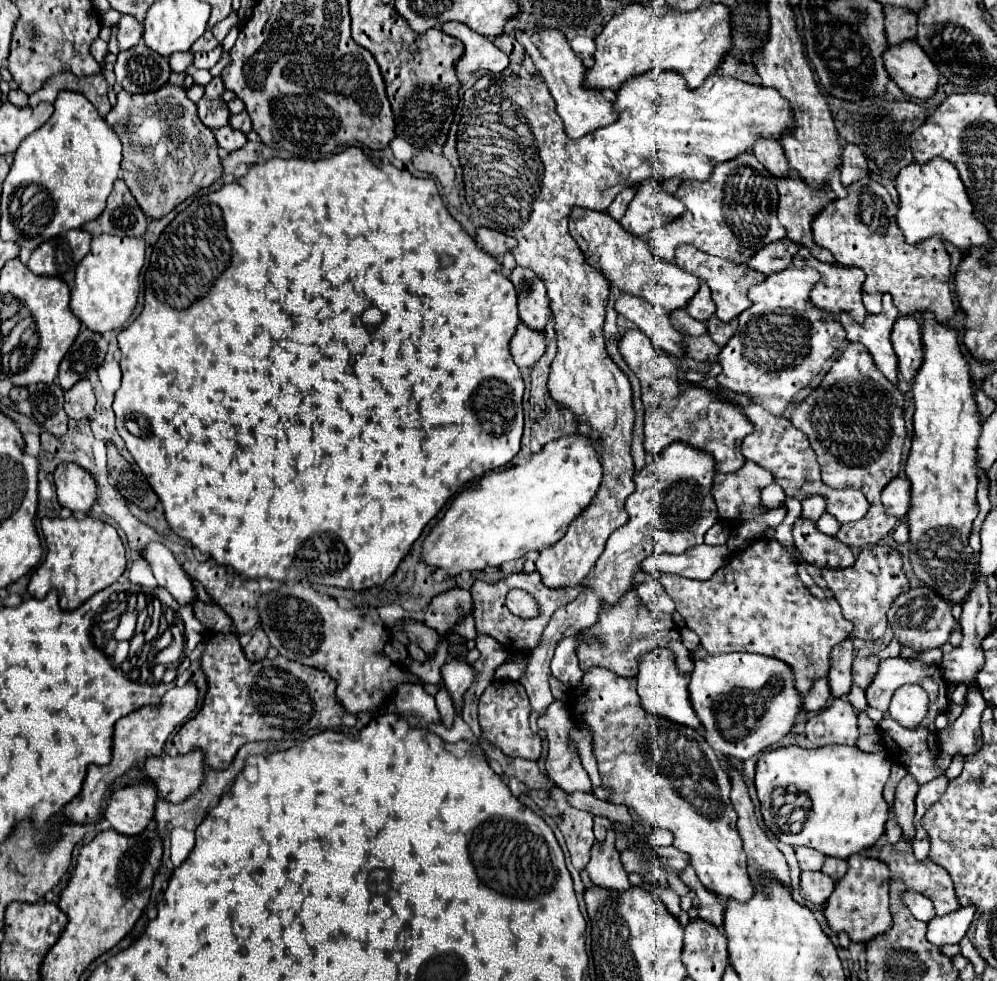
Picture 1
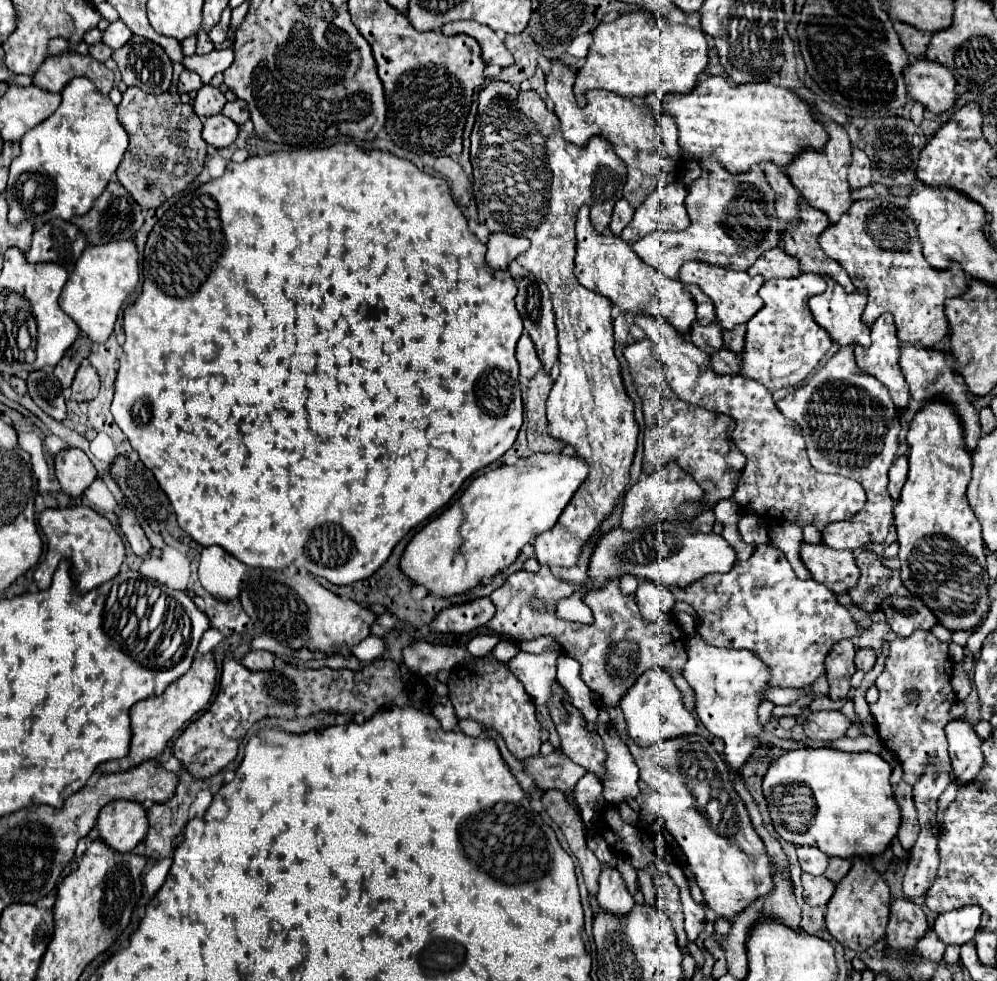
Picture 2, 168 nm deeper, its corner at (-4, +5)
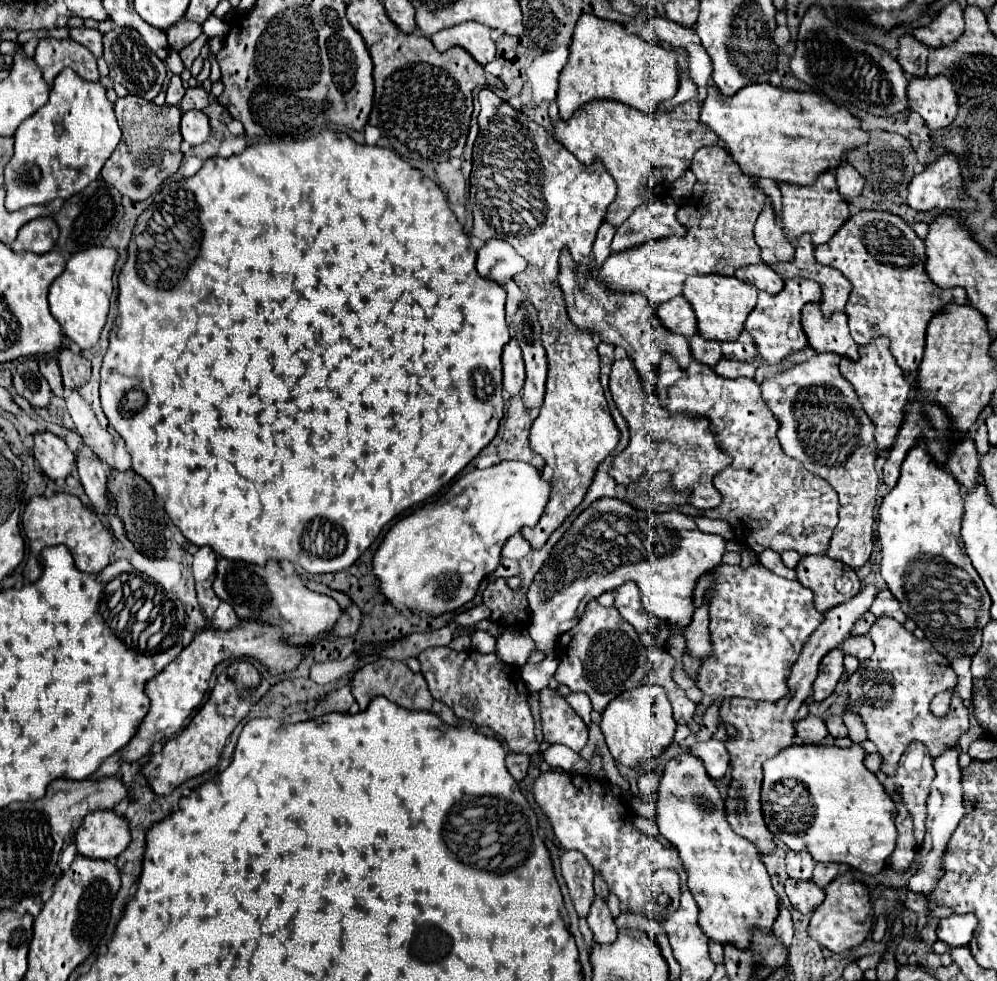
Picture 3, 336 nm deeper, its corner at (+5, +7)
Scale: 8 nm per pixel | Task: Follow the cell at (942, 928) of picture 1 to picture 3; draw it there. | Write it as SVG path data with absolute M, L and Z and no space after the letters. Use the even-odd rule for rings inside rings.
M951 914L937 924L937 936L949 946L967 946L977 928L975 914Z

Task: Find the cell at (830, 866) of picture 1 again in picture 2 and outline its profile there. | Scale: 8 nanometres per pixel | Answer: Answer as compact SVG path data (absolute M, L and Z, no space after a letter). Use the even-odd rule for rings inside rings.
M832 858L830 864L828 864L828 868L826 868L826 872L824 872L824 876L830 882L836 884L836 882L840 882L848 874L850 868L852 868L852 862L850 860L846 860L846 858Z

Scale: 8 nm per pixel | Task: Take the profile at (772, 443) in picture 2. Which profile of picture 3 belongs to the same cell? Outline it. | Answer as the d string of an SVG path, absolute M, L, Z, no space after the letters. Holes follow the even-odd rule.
M663 354L657 372L657 398L671 412L709 418L717 444L733 458L733 464L715 476L715 488L723 494L721 506L705 510L703 516L729 522L735 538L751 546L757 554L765 548L779 554L785 550L797 550L801 556L825 554L837 524L839 498L831 484L807 472L783 452L777 440L779 422L763 404L755 380L723 378L711 366L697 360L685 370L675 364L671 354Z

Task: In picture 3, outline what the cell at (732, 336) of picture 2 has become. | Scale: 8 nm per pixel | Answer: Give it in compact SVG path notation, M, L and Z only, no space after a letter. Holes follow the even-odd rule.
M745 330L735 340L725 340L721 344L721 350L723 350L723 356L731 360L751 360L757 356L755 344Z

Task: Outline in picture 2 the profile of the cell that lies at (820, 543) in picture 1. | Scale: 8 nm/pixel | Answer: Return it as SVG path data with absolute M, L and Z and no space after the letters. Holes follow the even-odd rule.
M802 544L800 558L810 570L812 580L824 584L832 594L848 594L858 584L860 570L850 550L832 550L824 544Z

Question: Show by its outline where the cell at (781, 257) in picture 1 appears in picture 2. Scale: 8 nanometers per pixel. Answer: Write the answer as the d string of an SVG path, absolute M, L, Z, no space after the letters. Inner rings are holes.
M774 248L768 254L762 254L750 268L750 276L764 276L766 280L772 278L796 278L800 274L796 258L788 258L782 248Z

